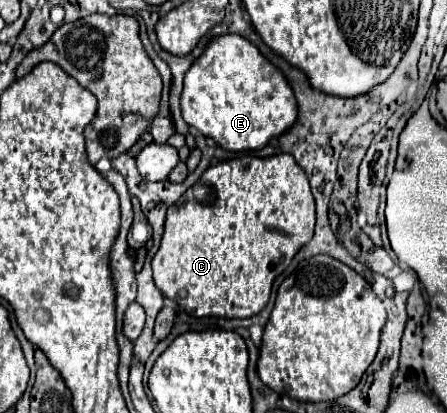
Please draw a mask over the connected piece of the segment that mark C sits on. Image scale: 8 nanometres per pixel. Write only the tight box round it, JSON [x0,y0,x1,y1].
[152,153,316,317]

